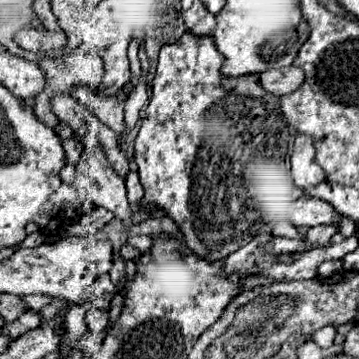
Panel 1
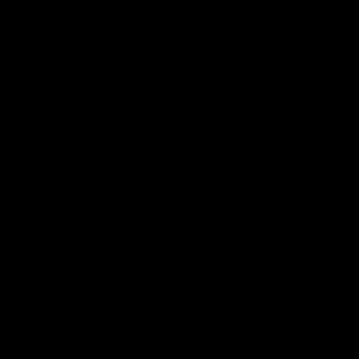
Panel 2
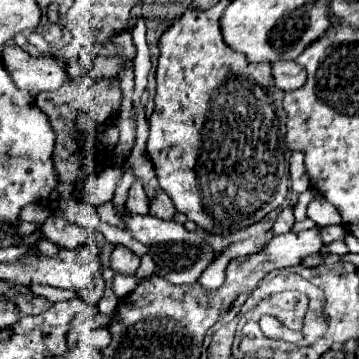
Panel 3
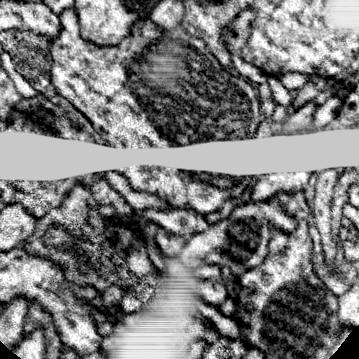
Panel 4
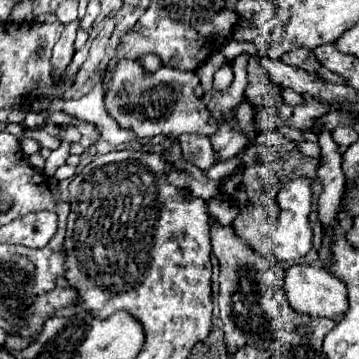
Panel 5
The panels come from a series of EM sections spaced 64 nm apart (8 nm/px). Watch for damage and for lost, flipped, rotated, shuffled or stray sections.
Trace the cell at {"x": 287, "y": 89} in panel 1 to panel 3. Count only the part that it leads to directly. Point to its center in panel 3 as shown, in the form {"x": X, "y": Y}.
{"x": 289, "y": 76}

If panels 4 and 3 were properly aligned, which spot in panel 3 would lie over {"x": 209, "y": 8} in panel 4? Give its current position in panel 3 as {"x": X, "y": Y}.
{"x": 320, "y": 102}

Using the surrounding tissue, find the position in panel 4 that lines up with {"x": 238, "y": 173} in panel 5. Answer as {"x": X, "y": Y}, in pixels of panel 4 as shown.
{"x": 139, "y": 238}

